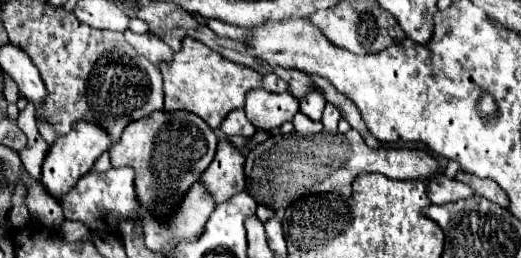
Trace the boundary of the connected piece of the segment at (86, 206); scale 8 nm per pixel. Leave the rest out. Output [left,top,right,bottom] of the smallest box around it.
[60,168,144,238]

